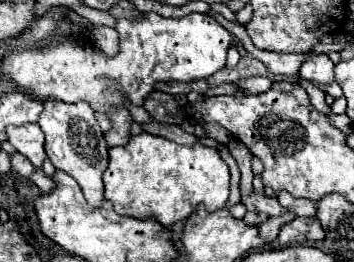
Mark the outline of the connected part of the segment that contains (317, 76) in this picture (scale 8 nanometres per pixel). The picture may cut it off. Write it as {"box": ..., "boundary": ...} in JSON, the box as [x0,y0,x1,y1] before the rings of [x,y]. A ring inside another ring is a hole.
{"box":[300,55,334,85],"boundary":[[[310,55],[300,67],[300,77],[312,81],[314,85],[332,85],[334,63],[326,55]]]}

